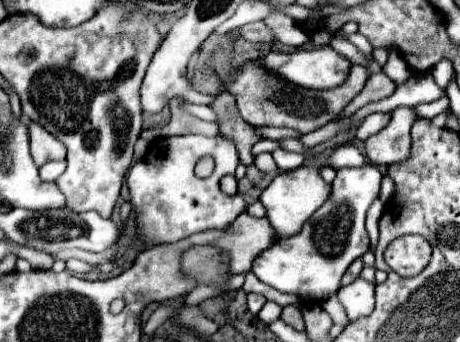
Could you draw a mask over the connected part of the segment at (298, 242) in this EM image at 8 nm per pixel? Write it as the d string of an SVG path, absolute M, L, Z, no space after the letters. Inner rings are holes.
M366 164L360 168L340 168L334 182L332 182L332 192L330 198L308 218L308 222L302 226L302 230L296 236L290 238L280 238L276 240L268 250L264 250L262 254L258 254L258 258L254 260L252 272L264 282L274 286L280 292L290 292L290 294L298 294L304 300L322 300L324 294L332 294L340 288L340 278L346 272L346 268L364 252L368 252L368 234L364 228L364 218L368 208L372 206L374 198L378 198L380 194L380 180L382 174L376 166Z

